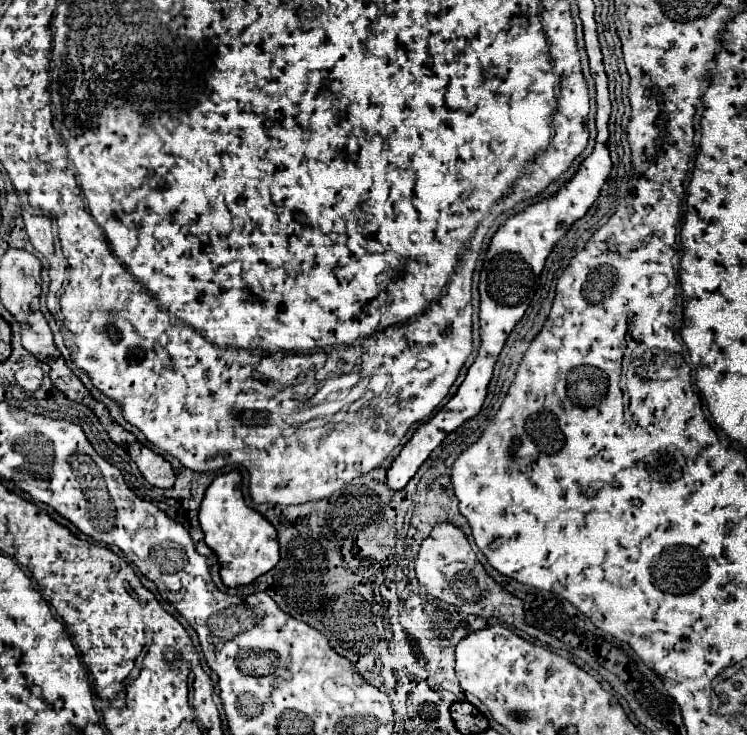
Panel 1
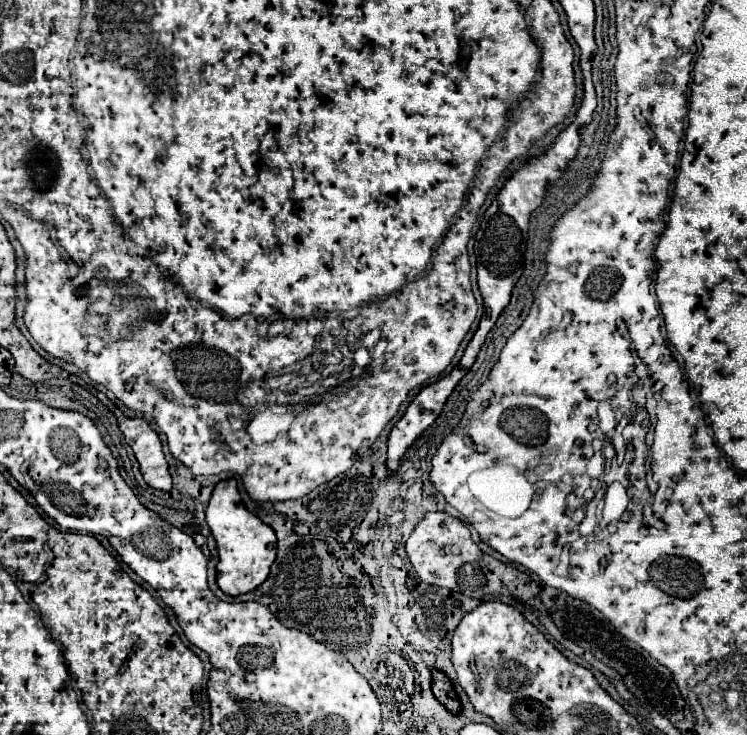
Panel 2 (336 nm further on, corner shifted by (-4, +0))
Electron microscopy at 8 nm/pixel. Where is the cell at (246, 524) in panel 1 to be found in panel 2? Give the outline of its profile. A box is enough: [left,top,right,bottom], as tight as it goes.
[206,478,276,596]

